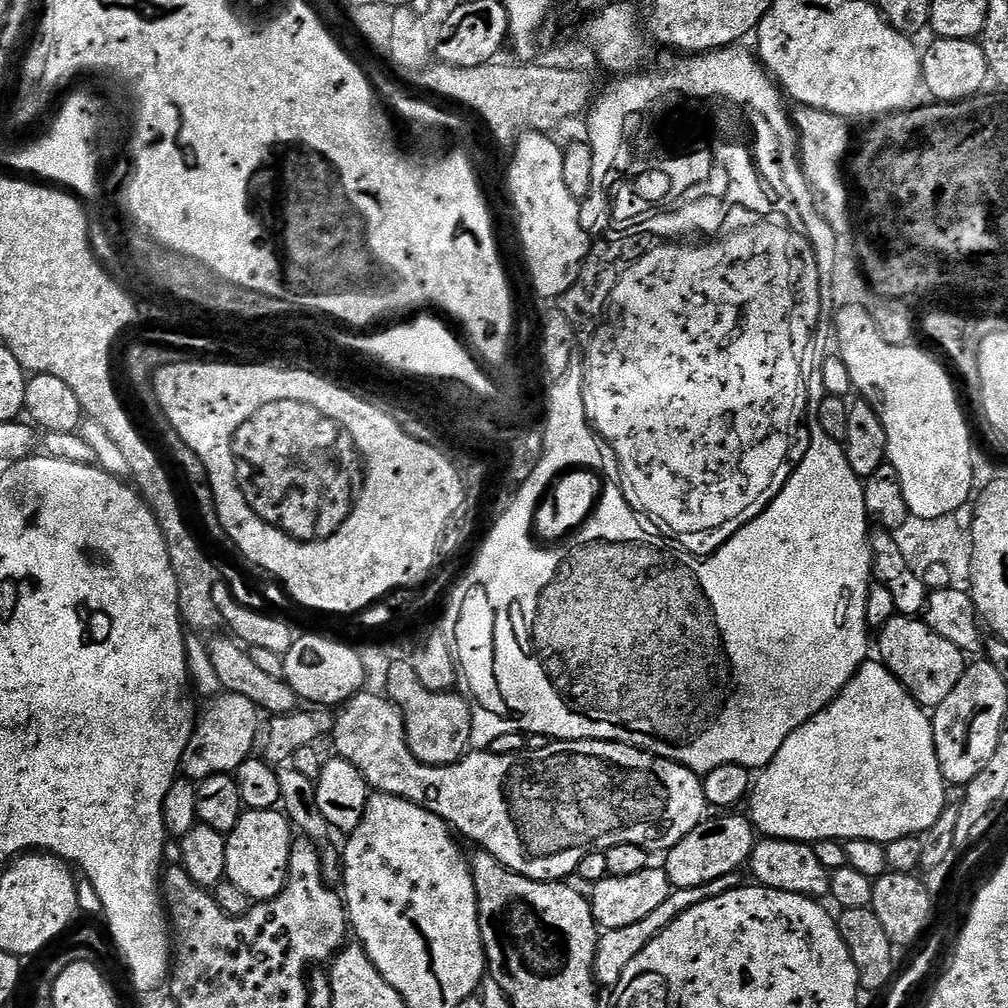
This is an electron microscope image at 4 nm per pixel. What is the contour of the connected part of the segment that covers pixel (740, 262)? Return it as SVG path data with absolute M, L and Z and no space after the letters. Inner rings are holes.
M756 228L756 232L744 232L744 236L732 234L731 240L724 240L724 244L714 244L710 240L702 244L682 243L686 242L664 242L660 244L661 248L638 257L636 261L633 259L621 274L620 281L613 286L606 309L608 321L586 345L584 396L586 414L597 437L610 452L612 447L611 455L614 460L616 455L623 479L636 488L638 496L631 503L635 505L642 500L646 510L652 510L676 530L702 530L736 516L754 500L763 505L777 487L776 475L783 470L788 460L788 447L792 444L792 419L796 416L796 407L799 409L802 404L804 380L800 360L810 352L808 343L812 340L812 331L822 320L819 266L814 262L807 236L792 236L792 232L780 232L780 228Z

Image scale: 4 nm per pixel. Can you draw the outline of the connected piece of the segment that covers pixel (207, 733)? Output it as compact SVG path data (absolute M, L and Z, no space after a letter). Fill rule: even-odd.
M226 692L211 704L213 705L202 720L197 721L191 742L188 743L181 760L181 773L194 782L210 776L233 773L238 765L253 755L252 747L255 744L257 747L258 733L262 728L262 720L261 724L259 720L261 717L254 702L250 702L250 698ZM256 731L258 731L257 736Z

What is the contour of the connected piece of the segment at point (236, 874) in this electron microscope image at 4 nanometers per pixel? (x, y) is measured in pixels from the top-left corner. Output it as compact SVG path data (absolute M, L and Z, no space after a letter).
M271 808L241 812L238 826L226 836L227 883L238 886L252 902L274 898L284 889L288 877L293 839L292 821L283 811Z

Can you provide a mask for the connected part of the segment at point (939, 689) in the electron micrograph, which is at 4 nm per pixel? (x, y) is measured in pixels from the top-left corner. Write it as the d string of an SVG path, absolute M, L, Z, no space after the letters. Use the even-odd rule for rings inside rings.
M899 614L890 618L884 628L879 629L880 653L878 659L884 667L889 668L898 678L898 682L913 696L925 710L935 710L954 686L962 678L966 667L966 656L954 646L954 642L946 642L942 634L930 630L923 619Z

